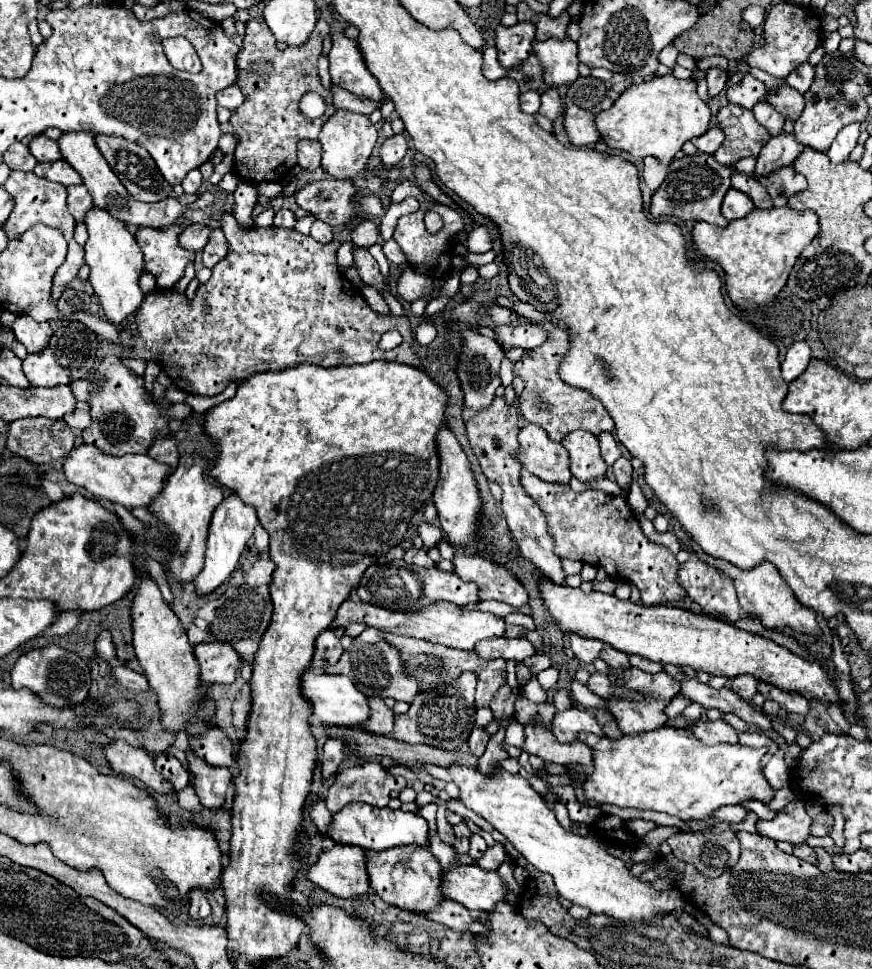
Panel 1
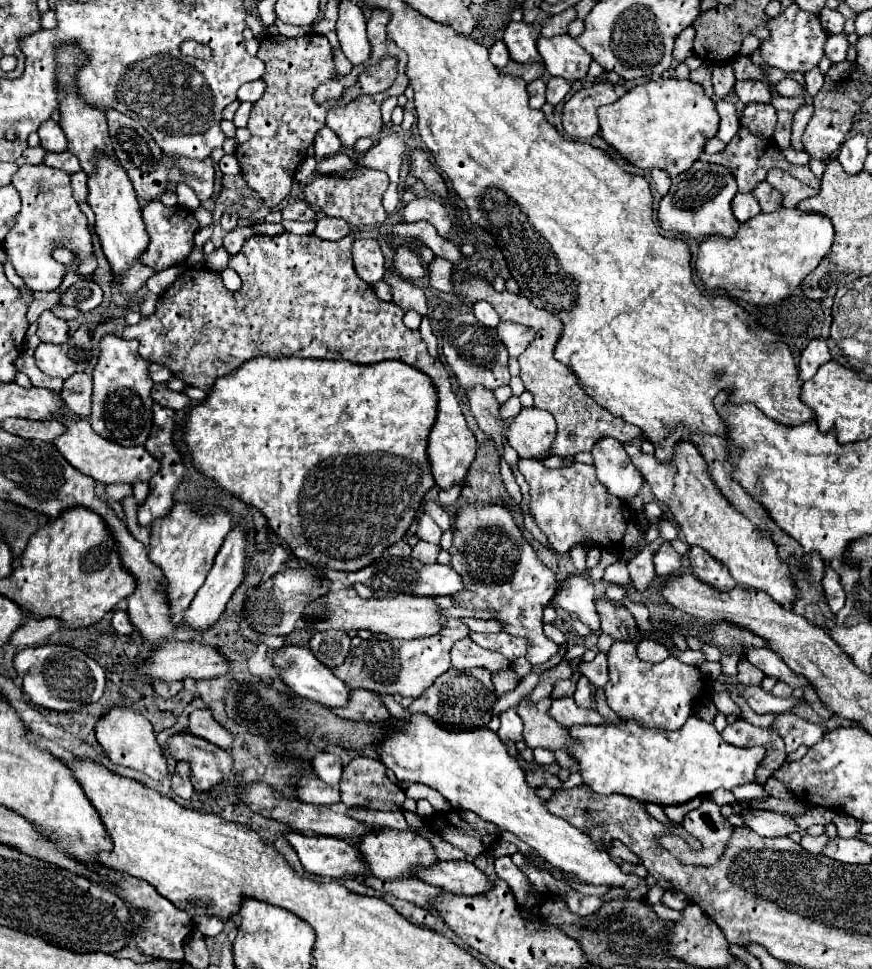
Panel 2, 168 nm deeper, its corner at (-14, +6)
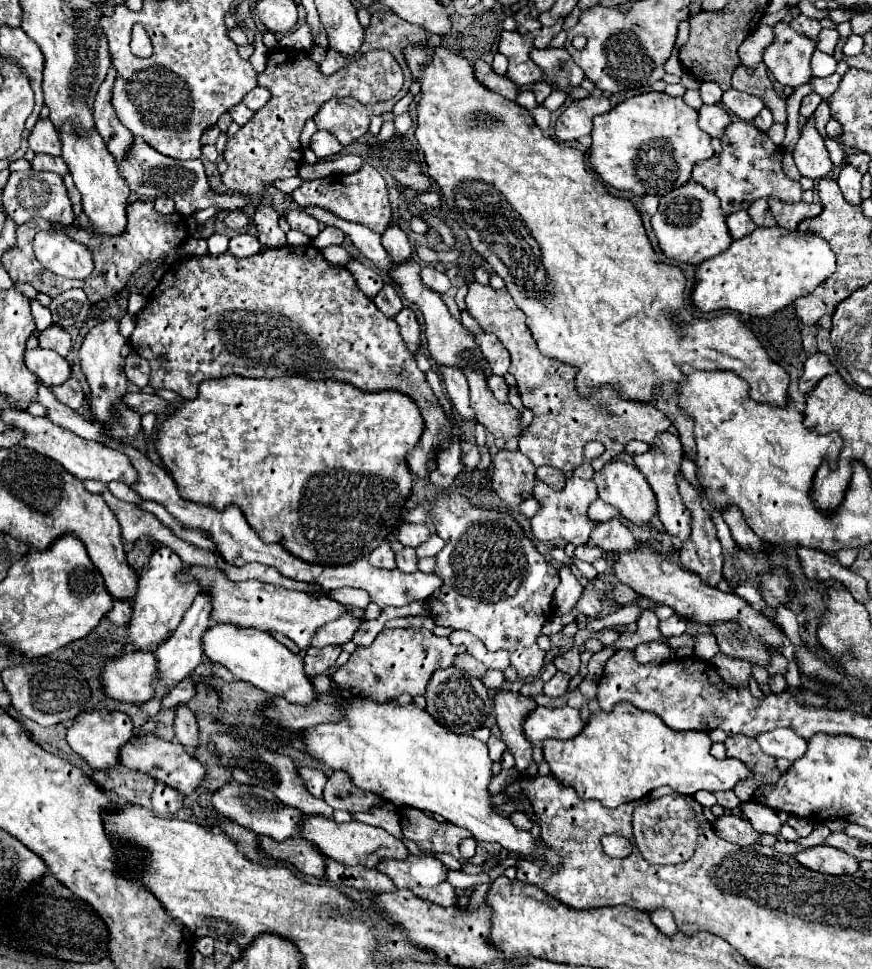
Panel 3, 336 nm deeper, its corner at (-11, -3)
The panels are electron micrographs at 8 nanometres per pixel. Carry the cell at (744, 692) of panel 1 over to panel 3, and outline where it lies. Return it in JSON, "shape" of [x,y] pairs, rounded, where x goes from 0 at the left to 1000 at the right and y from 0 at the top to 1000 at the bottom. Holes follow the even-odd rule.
{"shape":[[[821,674],[817,678],[817,686],[823,690],[823,695],[828,697],[828,701],[837,707],[849,707],[849,705],[858,705],[860,697],[862,697],[862,686],[853,684],[853,680],[835,680],[835,676],[826,676]]]}

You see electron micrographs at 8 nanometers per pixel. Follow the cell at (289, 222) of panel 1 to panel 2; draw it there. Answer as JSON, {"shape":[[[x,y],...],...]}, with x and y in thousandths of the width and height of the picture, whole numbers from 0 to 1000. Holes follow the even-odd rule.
{"shape":[[[336,206],[325,215],[325,225],[327,227],[359,227],[361,219],[354,215],[350,206]]]}

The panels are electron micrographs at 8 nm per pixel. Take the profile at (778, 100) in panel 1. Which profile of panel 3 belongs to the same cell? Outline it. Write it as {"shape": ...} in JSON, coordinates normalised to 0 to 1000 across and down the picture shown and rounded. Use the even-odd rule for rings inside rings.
{"shape":[[[899,158],[899,164],[897,164],[897,174],[899,174],[899,179],[906,183],[906,185],[911,185],[911,187],[917,187],[917,179],[915,179],[915,174],[913,174],[913,170],[911,170],[911,164],[908,164],[908,158]]]}

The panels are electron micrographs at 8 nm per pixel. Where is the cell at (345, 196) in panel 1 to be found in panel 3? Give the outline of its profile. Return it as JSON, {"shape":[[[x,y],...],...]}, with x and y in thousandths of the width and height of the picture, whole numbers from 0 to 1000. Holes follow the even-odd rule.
{"shape":[[[417,168],[417,172],[413,172],[413,176],[408,176],[404,181],[376,181],[372,185],[349,187],[342,195],[335,197],[335,205],[344,214],[353,214],[353,212],[372,214],[397,228],[420,232],[429,240],[438,240],[445,234],[445,228],[450,226],[443,189],[440,189],[438,181],[422,168]]]}

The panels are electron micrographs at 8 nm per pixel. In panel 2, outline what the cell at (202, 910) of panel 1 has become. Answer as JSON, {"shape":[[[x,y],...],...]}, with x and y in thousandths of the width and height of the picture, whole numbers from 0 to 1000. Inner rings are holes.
{"shape":[[[228,945],[228,947],[221,947],[226,960],[231,960],[235,966],[249,966],[253,960],[256,960],[256,949],[253,947],[247,947],[247,945]]]}

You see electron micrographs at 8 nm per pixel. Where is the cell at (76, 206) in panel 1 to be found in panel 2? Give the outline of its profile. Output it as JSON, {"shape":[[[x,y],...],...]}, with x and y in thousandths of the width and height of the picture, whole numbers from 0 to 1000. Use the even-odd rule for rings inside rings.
{"shape":[[[93,175],[93,178],[86,178],[81,180],[81,192],[84,192],[84,202],[86,206],[93,211],[100,206],[100,180]]]}

